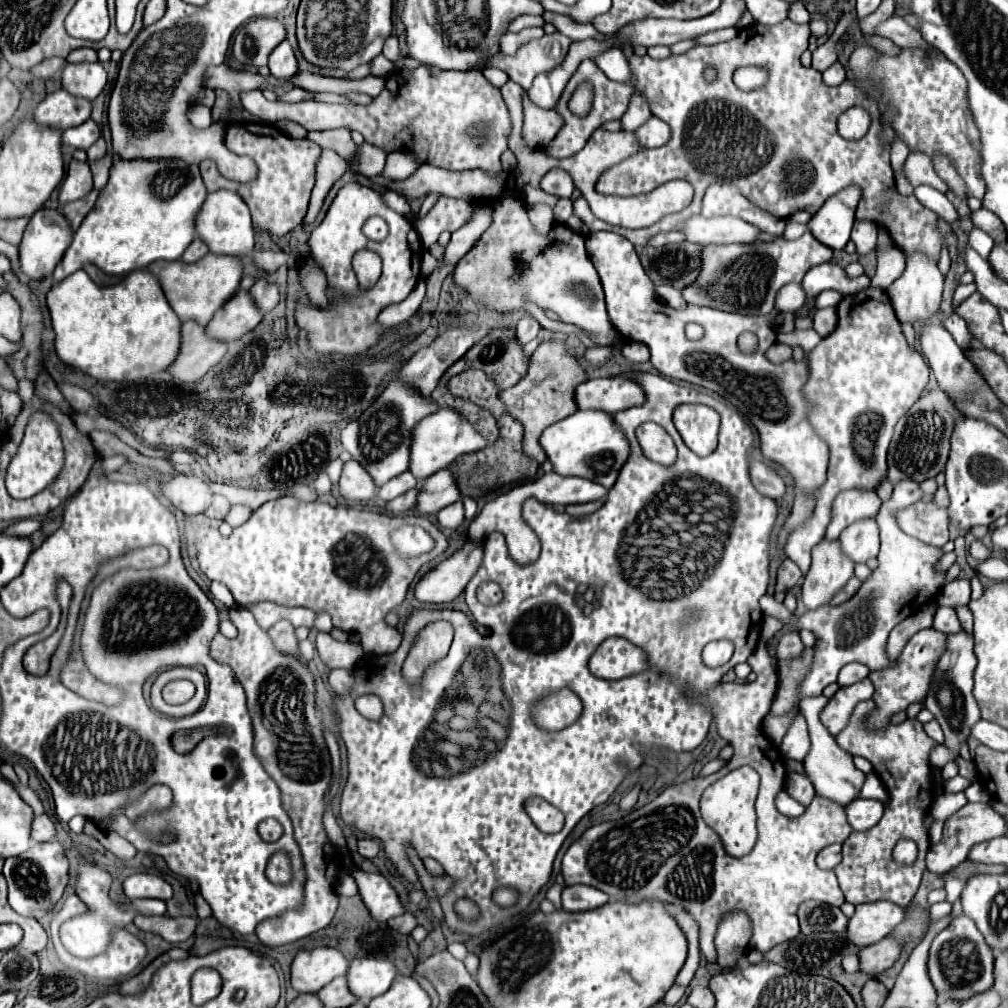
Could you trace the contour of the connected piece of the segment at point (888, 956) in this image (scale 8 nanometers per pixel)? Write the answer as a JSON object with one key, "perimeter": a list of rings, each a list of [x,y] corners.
{"perimeter":[[[885,937],[875,945],[867,945],[859,951],[859,971],[867,975],[879,975],[891,967],[901,951],[901,945],[893,937]]]}

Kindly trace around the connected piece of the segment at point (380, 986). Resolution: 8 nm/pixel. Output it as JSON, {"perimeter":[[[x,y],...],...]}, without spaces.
{"perimeter":[[[351,959],[347,969],[347,987],[351,987],[351,993],[355,993],[359,1001],[369,1003],[373,997],[383,995],[391,987],[395,975],[397,969],[387,959]]]}

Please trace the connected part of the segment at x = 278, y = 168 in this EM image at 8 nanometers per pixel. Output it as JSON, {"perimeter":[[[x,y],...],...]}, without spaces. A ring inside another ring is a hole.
{"perimeter":[[[251,121],[227,123],[223,141],[229,151],[233,151],[237,155],[253,157],[259,167],[259,177],[253,183],[235,183],[235,181],[225,179],[217,171],[215,163],[203,161],[199,167],[201,167],[207,189],[209,191],[229,189],[229,191],[239,193],[241,199],[251,209],[255,233],[269,233],[269,235],[283,237],[289,231],[293,231],[295,227],[299,227],[307,213],[309,195],[315,185],[315,167],[317,167],[317,161],[319,161],[323,149],[309,139],[295,141],[295,139],[287,137],[285,133],[281,133],[275,125],[251,123]]]}

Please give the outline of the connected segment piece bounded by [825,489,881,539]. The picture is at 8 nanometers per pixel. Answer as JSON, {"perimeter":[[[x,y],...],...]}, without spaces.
{"perimeter":[[[847,489],[847,493],[839,493],[835,497],[835,505],[831,511],[831,521],[827,525],[827,539],[837,539],[839,533],[857,519],[875,517],[881,507],[881,499],[871,489]]]}

